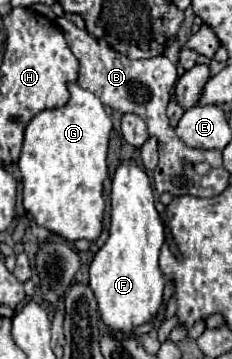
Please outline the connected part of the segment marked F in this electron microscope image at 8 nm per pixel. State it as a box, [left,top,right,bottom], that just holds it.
[89,160,165,334]

